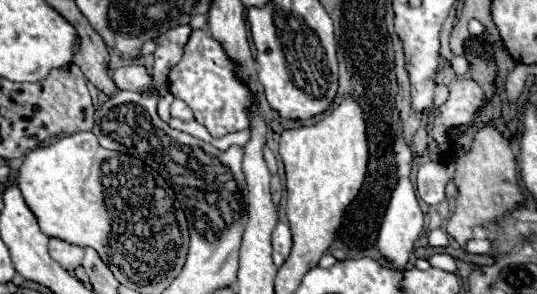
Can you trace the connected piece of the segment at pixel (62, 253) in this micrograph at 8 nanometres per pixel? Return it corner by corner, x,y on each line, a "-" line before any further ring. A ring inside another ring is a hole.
50,239
50,255
54,261
58,261
68,273
74,273
74,269
82,263
84,249
60,239

